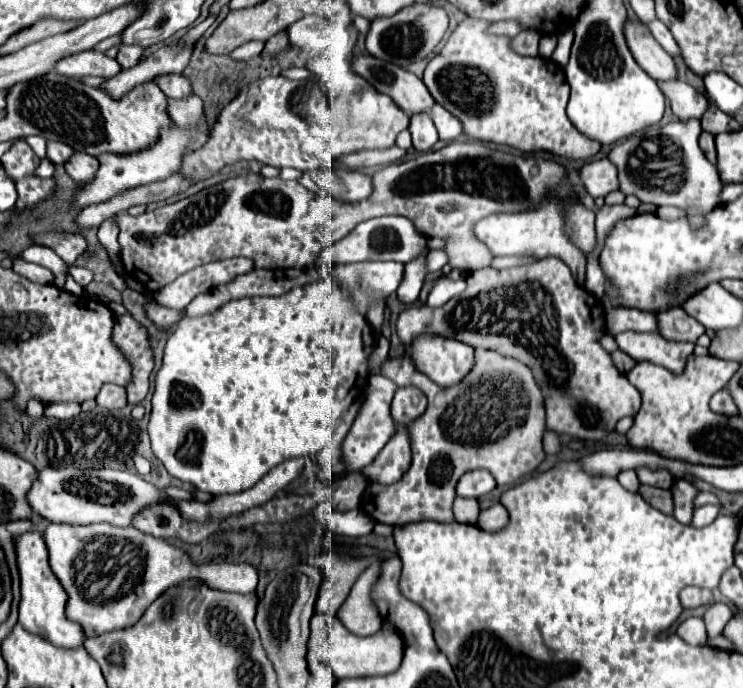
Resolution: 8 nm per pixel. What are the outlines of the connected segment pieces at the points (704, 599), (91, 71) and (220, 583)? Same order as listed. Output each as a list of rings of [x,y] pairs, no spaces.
[[[684,588],[680,592],[680,602],[682,602],[682,608],[698,608],[698,606],[704,606],[708,604],[712,598],[712,592],[710,590],[704,590],[704,588]]]
[[[86,50],[78,52],[74,56],[66,56],[64,60],[58,60],[54,66],[54,72],[64,76],[102,76],[112,78],[120,72],[120,64],[114,58],[108,58],[104,52],[98,50]]]
[[[48,524],[44,530],[44,542],[48,548],[48,562],[52,572],[56,574],[58,582],[68,594],[66,602],[66,618],[74,620],[82,626],[86,636],[100,636],[104,632],[122,630],[138,622],[142,612],[172,584],[182,580],[206,580],[210,588],[226,590],[226,592],[240,592],[250,594],[256,590],[258,584],[258,570],[252,564],[194,564],[186,552],[178,546],[172,546],[168,540],[144,534],[140,530],[130,528],[114,528],[112,524],[88,524],[88,526],[74,526],[74,524]]]

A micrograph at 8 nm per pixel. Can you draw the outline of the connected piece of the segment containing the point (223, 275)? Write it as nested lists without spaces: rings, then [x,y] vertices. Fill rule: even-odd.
[[[230,258],[220,262],[210,262],[204,266],[198,266],[190,272],[186,272],[182,278],[174,280],[172,284],[162,288],[162,294],[158,294],[158,302],[168,308],[186,308],[198,294],[218,286],[228,284],[234,280],[234,276],[246,274],[254,270],[254,262],[248,258]]]

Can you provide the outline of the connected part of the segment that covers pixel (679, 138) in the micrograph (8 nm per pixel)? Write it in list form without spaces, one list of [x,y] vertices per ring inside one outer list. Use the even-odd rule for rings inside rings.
[[[678,120],[666,126],[650,126],[624,142],[614,144],[608,158],[584,164],[580,168],[582,184],[592,198],[598,198],[618,190],[620,180],[622,194],[634,194],[640,202],[654,206],[676,206],[684,210],[692,228],[702,228],[702,224],[706,224],[704,216],[720,204],[720,190],[724,184],[718,178],[716,166],[706,160],[698,146],[700,132],[700,120]]]

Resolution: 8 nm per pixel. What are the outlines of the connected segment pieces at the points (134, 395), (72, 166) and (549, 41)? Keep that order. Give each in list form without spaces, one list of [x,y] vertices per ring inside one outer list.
[[[130,314],[115,317],[112,342],[132,366],[132,378],[126,384],[128,402],[134,406],[148,394],[148,378],[154,368],[154,358],[146,329]]]
[[[76,152],[74,156],[70,156],[70,160],[64,164],[64,168],[76,184],[84,184],[98,170],[98,160],[86,152]]]
[[[542,36],[538,46],[538,52],[540,52],[540,56],[542,56],[542,58],[550,58],[556,46],[557,36]]]

